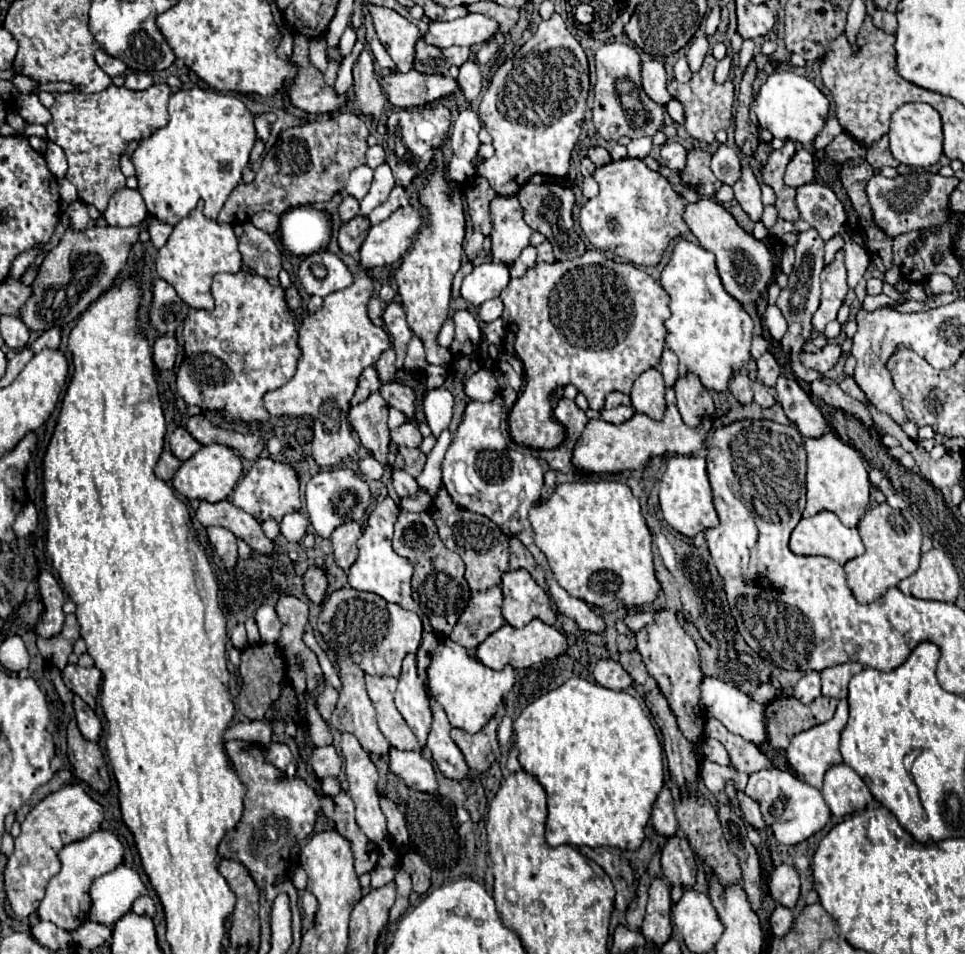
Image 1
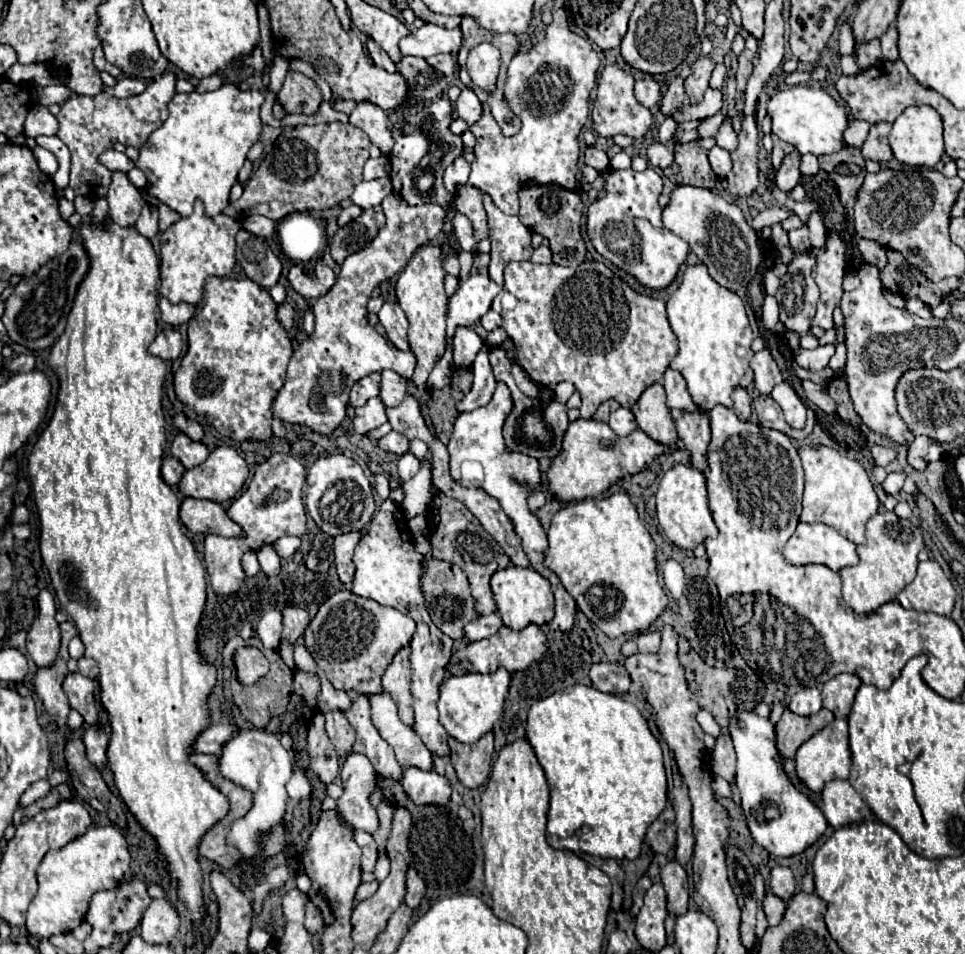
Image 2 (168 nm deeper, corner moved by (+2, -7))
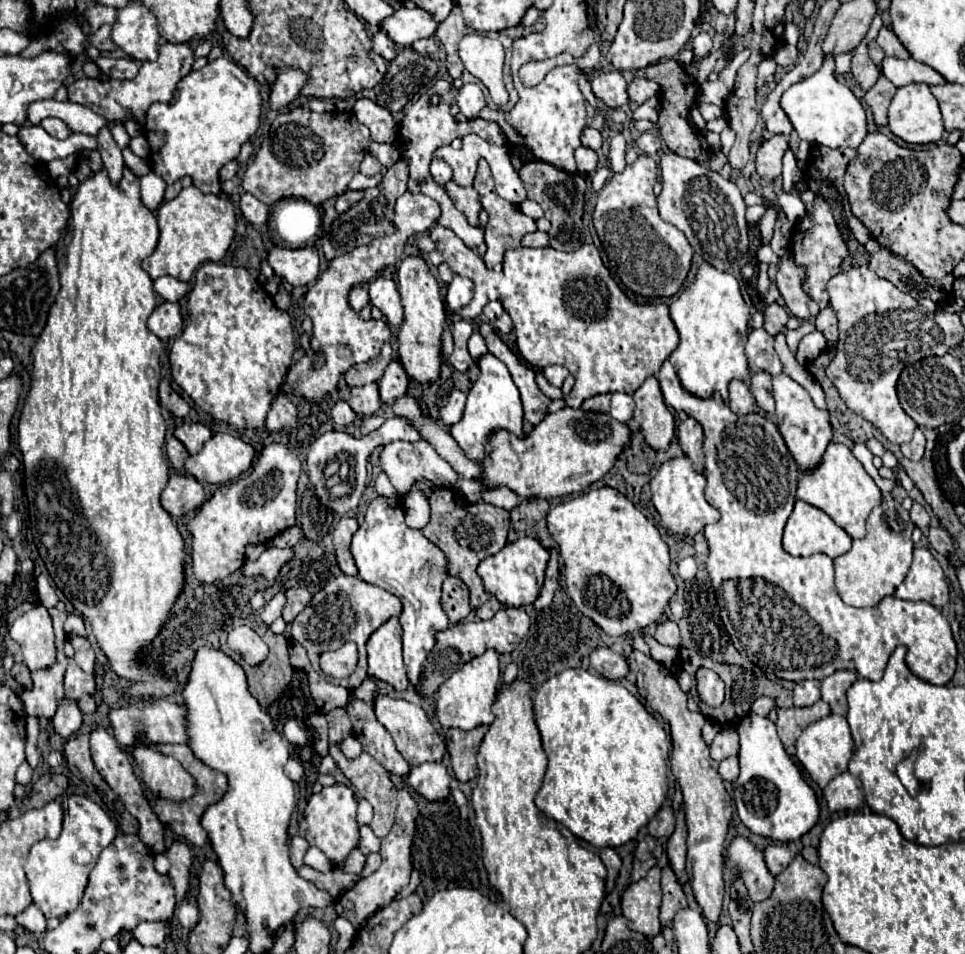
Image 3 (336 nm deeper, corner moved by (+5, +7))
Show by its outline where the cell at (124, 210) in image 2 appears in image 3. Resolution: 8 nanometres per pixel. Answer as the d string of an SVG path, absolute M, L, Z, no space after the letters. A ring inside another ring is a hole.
M103 128L99 132L99 154L103 158L103 164L105 164L105 170L111 178L113 184L121 182L123 178L123 168L125 168L125 162L123 162L123 154L121 154L121 148L115 144L113 136L109 134L107 128Z

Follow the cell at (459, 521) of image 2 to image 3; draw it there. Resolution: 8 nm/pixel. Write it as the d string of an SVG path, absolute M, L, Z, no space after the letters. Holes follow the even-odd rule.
M437 488L429 496L429 504L431 504L431 520L421 532L427 540L431 540L435 546L441 548L441 552L447 556L449 562L449 574L459 576L467 584L467 588L471 590L471 606L479 608L491 598L491 594L485 592L483 582L477 574L477 566L481 560L493 556L507 544L509 512L491 504L471 504L451 488Z

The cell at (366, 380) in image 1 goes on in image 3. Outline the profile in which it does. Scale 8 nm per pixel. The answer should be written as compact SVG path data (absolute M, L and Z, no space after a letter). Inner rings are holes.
M385 344L383 350L381 350L381 354L377 358L369 360L369 362L363 362L363 364L357 364L357 366L353 366L353 368L349 368L345 372L347 384L351 388L355 388L355 386L369 384L369 382L377 382L383 376L383 370L385 370L385 366L389 364L391 358L393 358L391 356L391 346Z

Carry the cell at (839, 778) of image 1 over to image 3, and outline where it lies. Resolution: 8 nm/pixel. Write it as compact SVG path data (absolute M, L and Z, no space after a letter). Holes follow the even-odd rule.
M849 772L837 774L825 788L823 796L827 798L827 806L833 812L843 810L861 810L865 806L865 796L861 790L861 784L857 778L853 778Z

